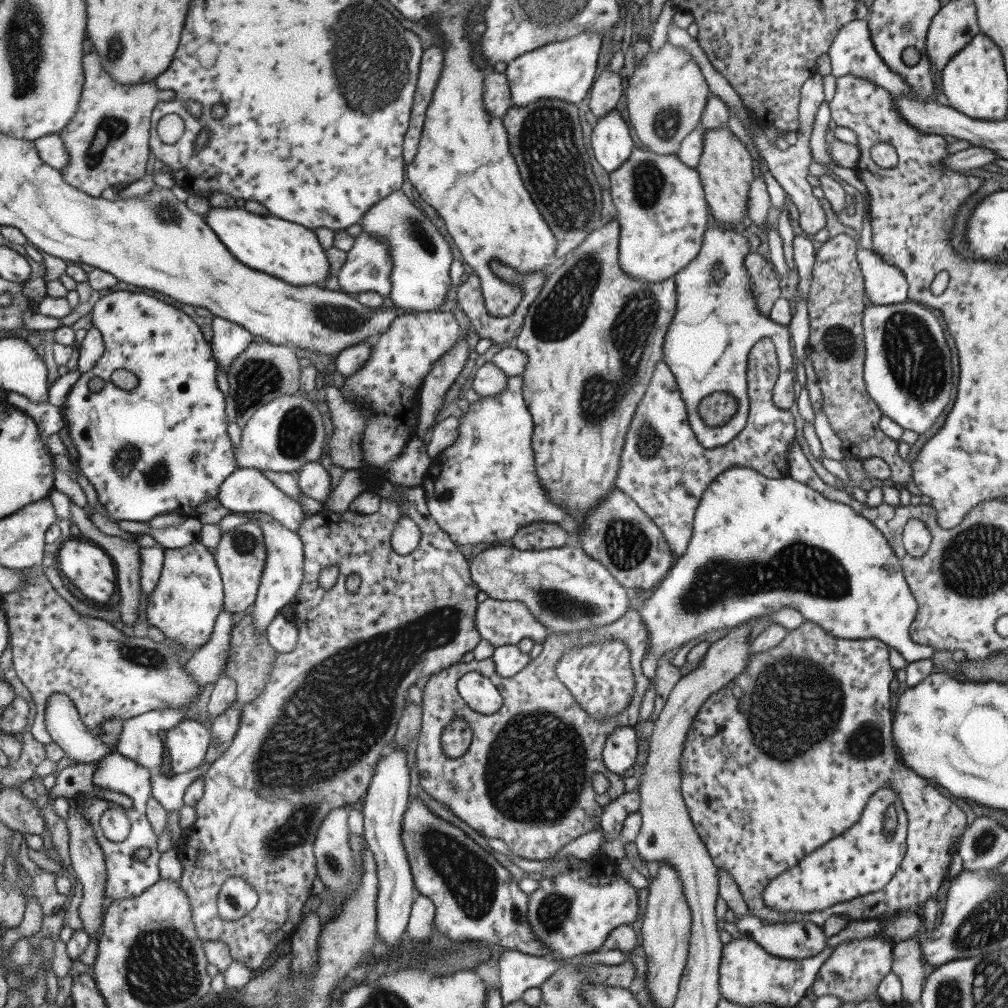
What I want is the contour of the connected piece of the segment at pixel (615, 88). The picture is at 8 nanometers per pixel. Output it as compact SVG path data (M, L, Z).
M605 68L593 81L588 92L587 106L590 114L593 114L597 119L603 118L610 110L620 106L619 98L622 98L622 92L621 77L617 72Z

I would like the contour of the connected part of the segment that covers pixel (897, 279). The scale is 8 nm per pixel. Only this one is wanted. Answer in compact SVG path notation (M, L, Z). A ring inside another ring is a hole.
M859 246L856 248L855 258L869 302L873 305L890 305L908 300L907 283L899 269L873 255L871 250Z

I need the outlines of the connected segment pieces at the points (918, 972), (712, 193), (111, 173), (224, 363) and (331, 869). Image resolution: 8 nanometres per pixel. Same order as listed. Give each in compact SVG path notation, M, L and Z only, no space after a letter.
M918 936L911 940L895 943L892 946L892 963L890 971L894 972L900 980L900 995L902 1003L911 1004L917 1002L920 997L925 974L919 959Z
M726 126L704 129L702 151L694 168L699 175L709 212L718 224L737 223L747 214L747 191L754 179L753 160L748 148Z
M97 54L83 55L83 86L81 100L78 102L77 112L69 124L59 132L68 156L66 165L59 170L62 178L71 187L93 198L100 197L101 191L106 188L121 190L129 183L139 180L146 173L146 164L151 156L148 149L150 131L150 116L157 102L158 88L154 80L139 84L119 84L107 76L101 68Z
M218 316L212 317L211 330L213 332L209 342L211 352L216 364L221 366L221 369L226 373L231 362L251 343L252 335L241 326Z
M339 806L325 814L312 844L319 880L333 892L345 888L355 876L353 854L347 844L350 806Z

